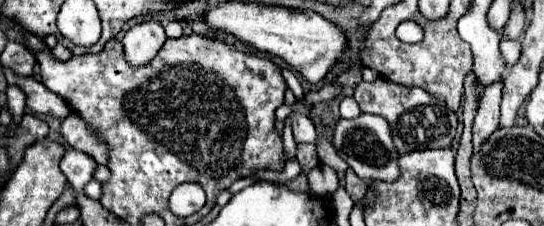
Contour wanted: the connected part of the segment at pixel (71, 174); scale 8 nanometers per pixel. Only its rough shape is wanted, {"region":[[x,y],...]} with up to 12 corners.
{"region":[[68,147],[60,169],[72,189],[82,191],[96,161]]}

